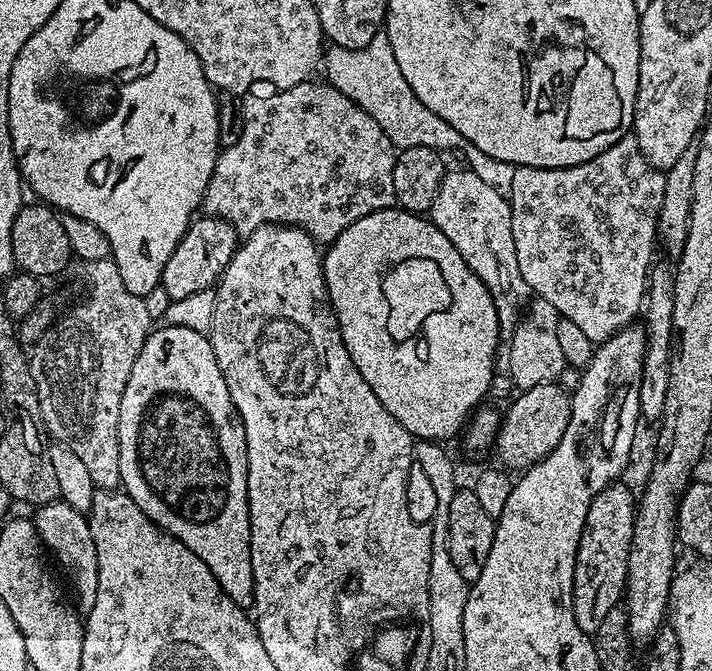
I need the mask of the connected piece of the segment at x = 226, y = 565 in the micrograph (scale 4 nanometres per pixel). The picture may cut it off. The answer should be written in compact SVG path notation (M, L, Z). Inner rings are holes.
M160 326L149 331L144 340L142 350L134 362L134 370L130 370L130 378L126 382L126 390L122 394L122 406L118 414L118 450L120 451L120 483L123 491L133 502L147 514L159 528L167 532L168 535L182 542L214 574L218 586L235 602L239 608L248 610L254 605L254 570L250 562L251 544L251 518L248 513L248 451L246 450L246 438L244 437L244 427L236 415L236 407L230 398L230 390L224 385L222 370L216 361L216 355L212 349L211 339L201 332L186 330L182 326Z

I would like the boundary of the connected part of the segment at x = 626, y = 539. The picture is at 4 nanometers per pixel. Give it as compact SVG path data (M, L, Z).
M621 482L608 484L590 502L586 510L587 535L580 550L576 573L576 615L588 633L595 634L602 626L602 618L621 603L624 579L628 576L628 550L632 541L632 527L636 521L634 492Z

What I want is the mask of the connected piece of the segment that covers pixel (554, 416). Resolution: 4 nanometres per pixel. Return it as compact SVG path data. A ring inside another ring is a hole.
M559 383L543 384L523 389L520 397L504 412L500 421L499 432L494 441L494 452L500 455L505 469L520 468L527 470L542 458L549 456L562 442L562 434L566 434L566 426L570 426L572 417L572 397L560 389Z

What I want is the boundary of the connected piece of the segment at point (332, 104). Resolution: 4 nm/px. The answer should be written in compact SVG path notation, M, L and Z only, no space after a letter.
M305 82L293 88L282 88L273 91L271 93L273 96L249 95L247 97L249 100L245 102L244 109L240 112L240 133L237 134L236 141L225 152L223 149L217 155L212 177L204 191L202 208L203 211L208 211L210 215L217 216L218 219L232 224L234 231L241 232L241 237L247 238L257 228L265 226L287 226L300 228L313 240L327 246L338 238L338 234L342 234L342 230L346 230L346 226L358 222L358 218L366 218L366 214L374 214L378 210L386 210L396 204L394 166L396 165L397 153L392 147L390 138L382 130L382 126L378 126L378 122L374 122L374 118L370 118L370 114L366 114L366 110L362 110L353 100L346 98L346 94L342 94L331 84L327 82L312 83Z

